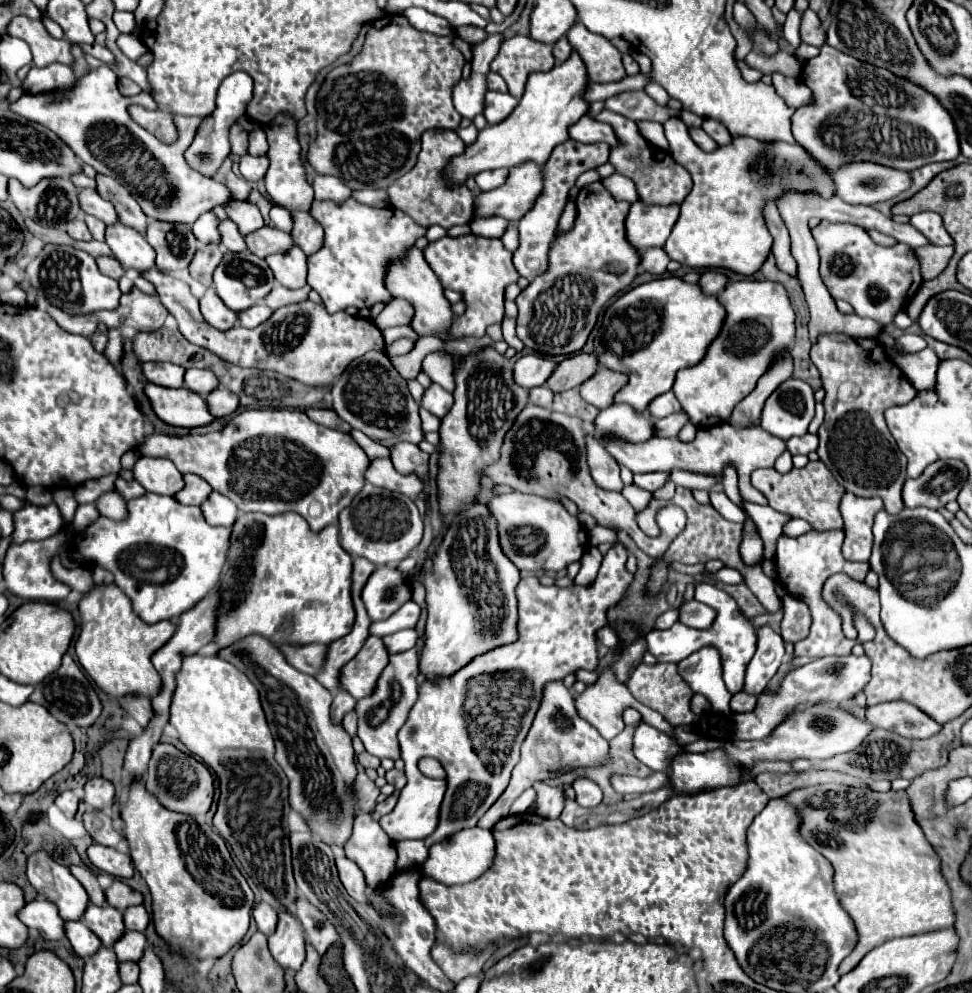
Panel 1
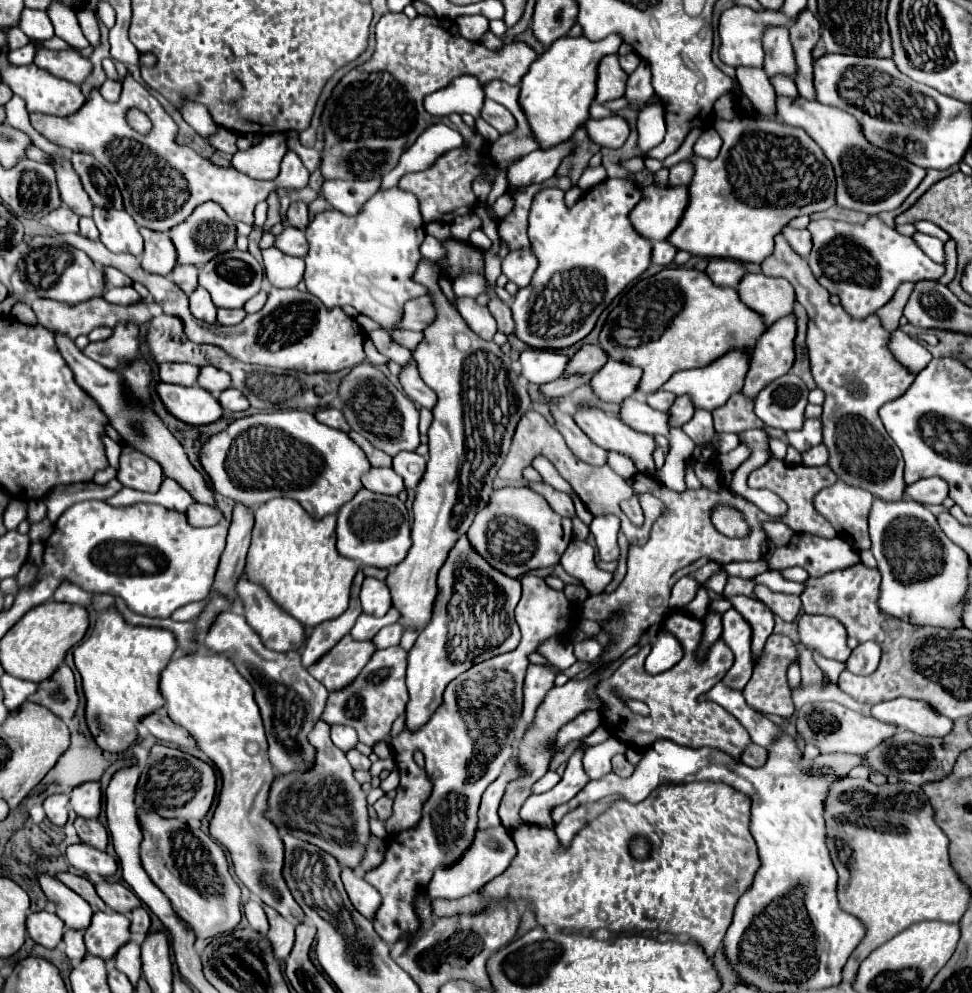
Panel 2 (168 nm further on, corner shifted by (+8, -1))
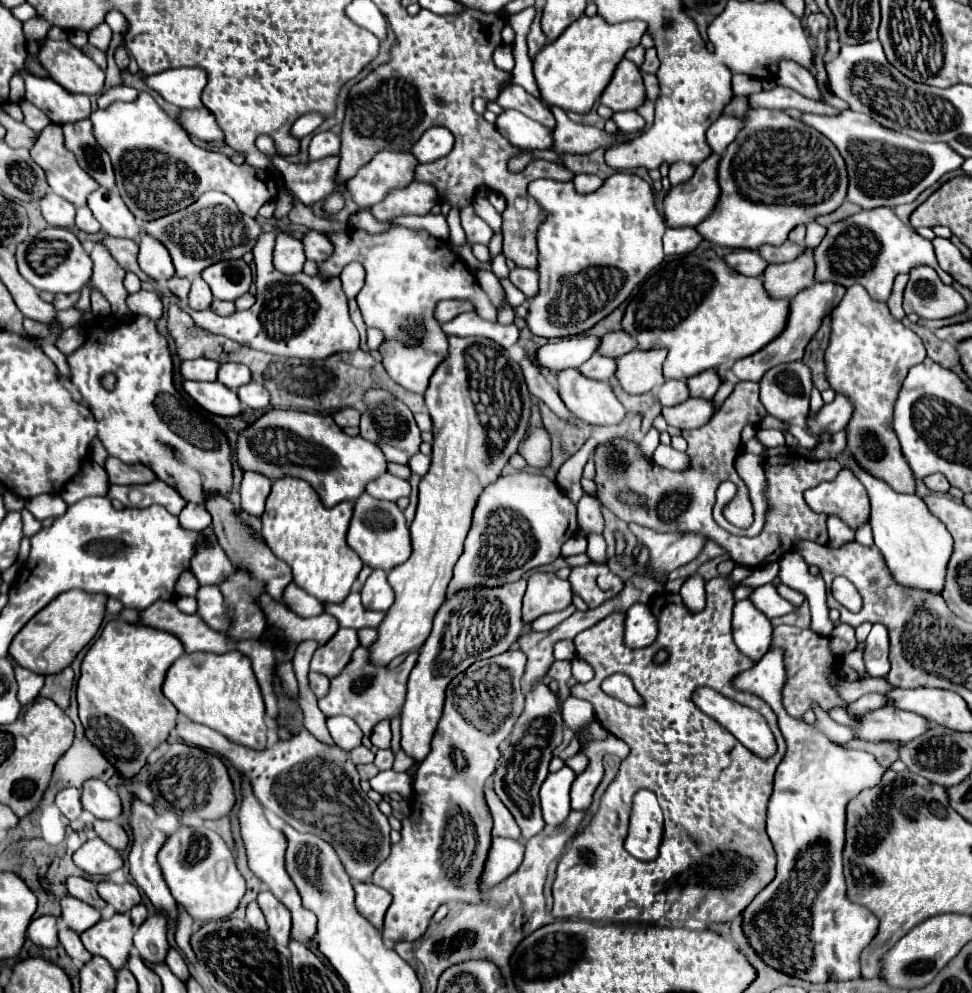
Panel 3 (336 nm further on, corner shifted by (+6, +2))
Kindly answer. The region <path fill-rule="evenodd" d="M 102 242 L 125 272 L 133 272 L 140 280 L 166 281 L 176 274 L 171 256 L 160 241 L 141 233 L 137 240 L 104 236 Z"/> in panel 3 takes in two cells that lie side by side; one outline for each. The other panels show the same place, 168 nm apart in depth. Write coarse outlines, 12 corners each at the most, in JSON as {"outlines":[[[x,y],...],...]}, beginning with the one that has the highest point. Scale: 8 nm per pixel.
{"outlines":[[[138,237],[137,264],[154,282],[176,274],[165,245]],[[104,236],[102,242],[125,272],[155,285],[137,264],[138,241]]]}

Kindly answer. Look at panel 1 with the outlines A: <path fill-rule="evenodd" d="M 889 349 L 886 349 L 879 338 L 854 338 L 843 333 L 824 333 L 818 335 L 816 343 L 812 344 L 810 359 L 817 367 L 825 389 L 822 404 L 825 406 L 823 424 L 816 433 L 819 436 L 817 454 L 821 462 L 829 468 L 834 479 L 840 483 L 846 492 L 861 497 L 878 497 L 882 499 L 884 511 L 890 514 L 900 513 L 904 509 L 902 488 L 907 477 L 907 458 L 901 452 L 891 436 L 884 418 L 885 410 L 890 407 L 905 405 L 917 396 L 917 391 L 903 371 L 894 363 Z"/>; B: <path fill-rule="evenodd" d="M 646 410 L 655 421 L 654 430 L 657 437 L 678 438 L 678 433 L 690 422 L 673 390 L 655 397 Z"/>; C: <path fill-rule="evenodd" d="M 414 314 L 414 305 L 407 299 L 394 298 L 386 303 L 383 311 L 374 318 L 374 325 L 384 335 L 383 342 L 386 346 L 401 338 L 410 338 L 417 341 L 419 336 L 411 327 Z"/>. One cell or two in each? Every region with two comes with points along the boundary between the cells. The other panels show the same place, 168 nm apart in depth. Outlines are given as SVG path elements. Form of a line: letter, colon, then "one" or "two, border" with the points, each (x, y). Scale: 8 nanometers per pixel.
A: one
B: two, border (681, 410), (667, 415), (654, 420)
C: two, border (409, 325), (385, 327), (381, 331)

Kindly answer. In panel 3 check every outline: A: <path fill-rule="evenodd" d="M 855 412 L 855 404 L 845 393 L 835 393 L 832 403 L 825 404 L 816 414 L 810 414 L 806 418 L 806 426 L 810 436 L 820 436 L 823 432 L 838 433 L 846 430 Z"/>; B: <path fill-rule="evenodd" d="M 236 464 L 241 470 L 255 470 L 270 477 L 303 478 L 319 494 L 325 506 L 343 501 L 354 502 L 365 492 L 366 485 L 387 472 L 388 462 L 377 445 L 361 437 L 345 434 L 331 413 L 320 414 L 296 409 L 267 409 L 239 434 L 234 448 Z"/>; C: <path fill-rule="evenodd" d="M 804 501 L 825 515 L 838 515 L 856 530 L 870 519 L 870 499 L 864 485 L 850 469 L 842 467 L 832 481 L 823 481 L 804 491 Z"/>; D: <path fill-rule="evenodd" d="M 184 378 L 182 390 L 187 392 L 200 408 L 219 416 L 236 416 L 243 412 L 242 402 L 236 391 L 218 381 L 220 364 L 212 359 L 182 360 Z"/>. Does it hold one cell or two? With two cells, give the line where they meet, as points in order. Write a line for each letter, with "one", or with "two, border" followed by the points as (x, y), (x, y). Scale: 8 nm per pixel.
A: one
B: one
C: one
D: two, border (184, 380), (201, 381), (217, 380)

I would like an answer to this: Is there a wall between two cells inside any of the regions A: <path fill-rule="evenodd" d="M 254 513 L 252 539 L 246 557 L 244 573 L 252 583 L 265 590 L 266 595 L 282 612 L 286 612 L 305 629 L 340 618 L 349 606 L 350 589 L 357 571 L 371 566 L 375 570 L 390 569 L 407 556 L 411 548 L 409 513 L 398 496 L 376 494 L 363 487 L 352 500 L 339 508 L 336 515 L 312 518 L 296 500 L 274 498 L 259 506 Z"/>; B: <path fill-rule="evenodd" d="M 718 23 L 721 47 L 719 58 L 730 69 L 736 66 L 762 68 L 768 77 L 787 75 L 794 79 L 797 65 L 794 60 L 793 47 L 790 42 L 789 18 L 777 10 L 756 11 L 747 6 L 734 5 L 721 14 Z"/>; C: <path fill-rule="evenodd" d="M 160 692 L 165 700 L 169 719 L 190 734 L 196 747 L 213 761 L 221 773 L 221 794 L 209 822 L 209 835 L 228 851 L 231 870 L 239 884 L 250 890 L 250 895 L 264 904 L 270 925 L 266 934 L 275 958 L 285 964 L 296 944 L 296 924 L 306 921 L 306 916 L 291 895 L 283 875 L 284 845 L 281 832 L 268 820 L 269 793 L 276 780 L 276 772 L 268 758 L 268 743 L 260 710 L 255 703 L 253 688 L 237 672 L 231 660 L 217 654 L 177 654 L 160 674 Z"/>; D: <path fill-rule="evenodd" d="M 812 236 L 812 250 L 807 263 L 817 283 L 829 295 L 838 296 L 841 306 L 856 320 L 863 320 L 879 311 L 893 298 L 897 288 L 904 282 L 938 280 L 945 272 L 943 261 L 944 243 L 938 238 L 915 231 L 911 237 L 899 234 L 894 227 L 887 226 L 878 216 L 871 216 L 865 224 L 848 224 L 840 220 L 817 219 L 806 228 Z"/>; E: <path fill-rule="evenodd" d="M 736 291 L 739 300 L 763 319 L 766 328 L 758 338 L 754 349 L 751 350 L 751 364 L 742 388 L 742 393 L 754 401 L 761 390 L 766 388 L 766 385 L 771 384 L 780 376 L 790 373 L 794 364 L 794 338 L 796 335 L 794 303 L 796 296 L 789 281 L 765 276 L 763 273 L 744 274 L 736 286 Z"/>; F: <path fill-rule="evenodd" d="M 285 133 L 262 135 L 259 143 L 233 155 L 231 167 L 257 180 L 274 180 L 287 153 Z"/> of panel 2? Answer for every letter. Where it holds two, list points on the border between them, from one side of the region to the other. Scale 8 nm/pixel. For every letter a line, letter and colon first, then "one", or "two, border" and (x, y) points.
A: two, border (336, 515), (334, 529), (336, 549), (345, 557), (352, 559), (360, 568)
B: two, border (787, 27), (781, 24), (772, 25), (763, 30), (762, 66)
C: two, border (264, 905), (266, 904), (276, 909), (295, 925)
D: two, border (909, 237), (924, 253), (942, 265)
E: two, border (793, 313), (779, 318), (766, 329)
F: one

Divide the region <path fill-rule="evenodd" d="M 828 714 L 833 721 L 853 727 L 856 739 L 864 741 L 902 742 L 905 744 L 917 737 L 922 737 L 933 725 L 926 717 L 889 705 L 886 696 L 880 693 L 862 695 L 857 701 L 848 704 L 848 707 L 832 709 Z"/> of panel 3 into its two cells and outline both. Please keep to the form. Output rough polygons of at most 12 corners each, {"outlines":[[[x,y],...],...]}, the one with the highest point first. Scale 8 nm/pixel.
{"outlines":[[[862,695],[848,704],[847,715],[859,720],[872,711],[885,707],[885,695]],[[885,705],[859,720],[846,708],[828,713],[856,739],[908,743],[932,722]]]}

